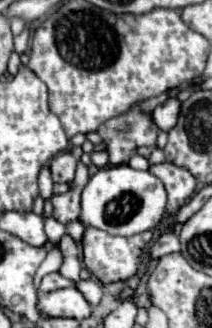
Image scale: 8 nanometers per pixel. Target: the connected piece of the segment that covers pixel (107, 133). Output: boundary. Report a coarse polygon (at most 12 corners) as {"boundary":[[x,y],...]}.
{"boundary":[[142,105],[98,131],[112,165],[136,147],[156,147],[158,125]]}

